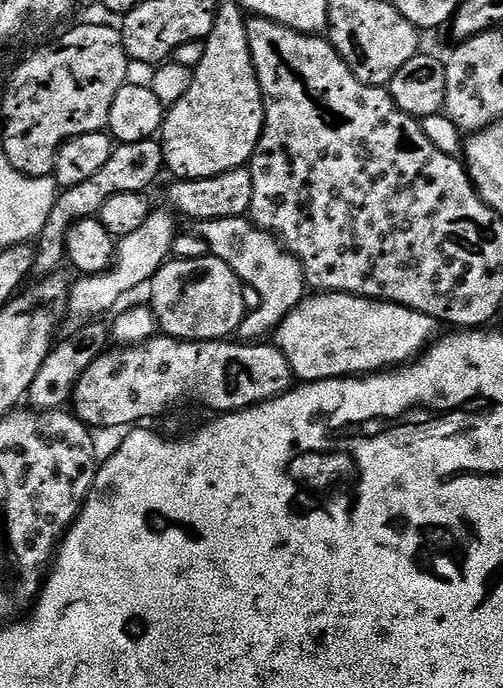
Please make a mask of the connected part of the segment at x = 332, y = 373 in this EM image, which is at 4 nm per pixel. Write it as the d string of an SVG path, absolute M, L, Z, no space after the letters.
M331 290L312 295L274 333L276 347L284 351L301 381L379 374L417 359L437 339L438 321L401 304Z

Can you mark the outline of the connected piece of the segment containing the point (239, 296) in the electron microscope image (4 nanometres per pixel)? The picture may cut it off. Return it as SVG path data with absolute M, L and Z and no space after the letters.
M211 254L198 259L188 259L184 264L188 269L177 282L176 290L171 294L170 300L156 298L150 302L152 313L163 335L173 336L175 340L227 340L233 334L239 333L240 324L248 312L244 301L246 288L236 277L232 267L222 262L222 258Z

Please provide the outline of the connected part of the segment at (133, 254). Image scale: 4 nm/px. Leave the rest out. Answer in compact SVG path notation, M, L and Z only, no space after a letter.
M168 213L152 214L136 232L119 239L113 267L96 276L85 275L71 285L67 315L76 320L88 320L110 311L128 292L148 281L168 256L171 257L177 238L176 222Z

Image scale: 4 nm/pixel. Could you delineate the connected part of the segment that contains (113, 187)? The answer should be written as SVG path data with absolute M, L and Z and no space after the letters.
M157 139L117 145L112 151L111 158L94 176L57 195L54 208L50 210L47 221L69 220L75 224L79 220L91 219L99 215L107 200L115 195L147 191L147 187L157 181L164 167L164 147Z

